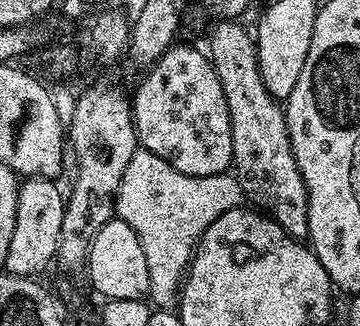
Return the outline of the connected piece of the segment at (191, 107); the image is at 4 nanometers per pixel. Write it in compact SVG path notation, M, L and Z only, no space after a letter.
M174 44L169 50L163 54L151 66L148 66L145 78L137 85L137 90L132 90L131 100L133 103L133 122L137 128L137 140L140 148L151 151L155 155L159 155L159 159L169 161L171 167L175 167L175 171L183 171L183 175L191 175L192 177L206 177L207 175L215 175L216 173L224 173L232 166L233 163L233 143L231 137L231 115L227 105L227 95L223 95L223 83L219 83L219 75L213 70L213 63L209 60L204 52L201 53L197 49L192 49L189 45Z

